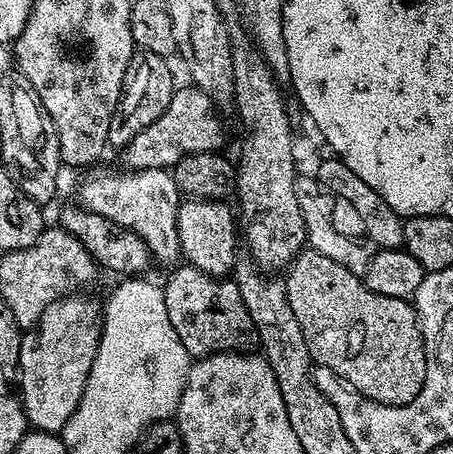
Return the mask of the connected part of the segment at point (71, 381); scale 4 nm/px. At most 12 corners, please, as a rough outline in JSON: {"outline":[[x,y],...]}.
{"outline":[[56,299],[20,339],[29,426],[59,434],[86,391],[99,308]]}

